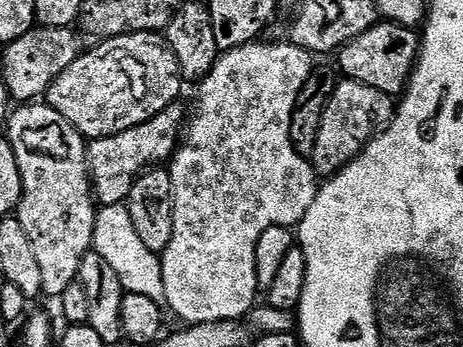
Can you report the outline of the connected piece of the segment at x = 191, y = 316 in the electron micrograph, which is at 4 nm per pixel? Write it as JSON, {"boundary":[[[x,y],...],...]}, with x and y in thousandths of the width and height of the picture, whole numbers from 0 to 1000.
{"boundary":[[[611,121],[611,127],[566,124],[529,127],[525,138],[482,150],[473,159],[467,190],[458,190],[454,210],[425,245],[430,277],[428,291],[419,300],[421,334],[417,323],[417,331],[408,337],[382,441],[363,473],[363,493],[371,513],[371,559],[376,562],[376,637],[371,640],[371,697],[363,697],[363,709],[346,732],[350,787],[354,790],[354,847],[359,850],[356,885],[365,896],[369,888],[395,922],[391,931],[402,939],[456,934],[477,922],[521,925],[551,885],[553,867],[549,862],[562,850],[562,833],[553,813],[553,697],[562,697],[570,663],[579,663],[585,651],[624,660],[641,651],[657,628],[657,617],[665,617],[665,594],[674,594],[691,539],[691,510],[678,499],[676,470],[635,429],[626,383],[639,282],[648,271],[657,236],[665,236],[672,207],[683,193],[680,164],[624,121]]]}

